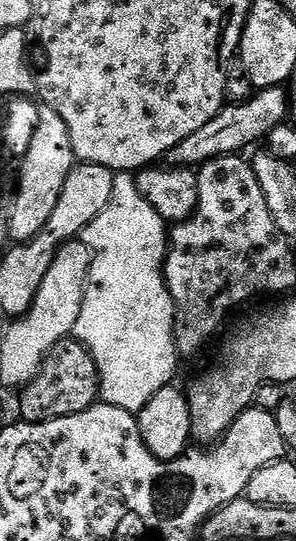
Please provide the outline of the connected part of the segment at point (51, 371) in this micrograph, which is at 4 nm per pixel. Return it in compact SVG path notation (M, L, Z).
M75 337L63 338L44 358L34 380L19 391L20 415L26 422L49 422L78 412L86 412L97 405L100 398L100 373L94 356Z

